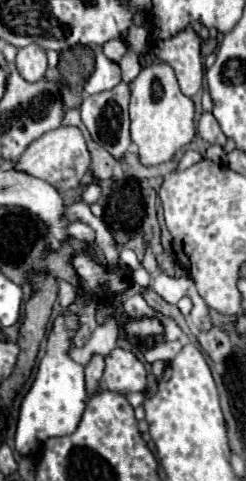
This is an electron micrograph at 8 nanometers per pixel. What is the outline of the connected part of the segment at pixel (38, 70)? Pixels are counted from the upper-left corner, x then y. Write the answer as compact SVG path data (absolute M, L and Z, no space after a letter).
M30 44L18 50L16 56L16 66L18 72L28 80L28 82L36 82L44 76L46 68L48 68L48 58L46 58L46 50L40 48L38 44Z

